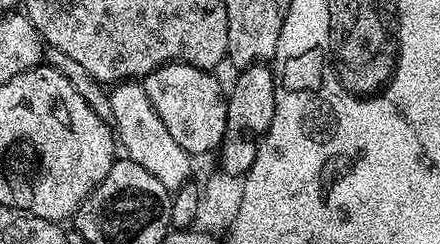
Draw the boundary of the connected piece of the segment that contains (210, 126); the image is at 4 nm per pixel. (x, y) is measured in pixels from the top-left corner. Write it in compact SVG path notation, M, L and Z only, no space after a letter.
M165 64L143 77L145 93L155 108L155 114L167 126L171 138L183 146L183 150L194 157L204 152L220 149L221 139L227 126L226 97L221 84L212 71L196 68L190 64Z

